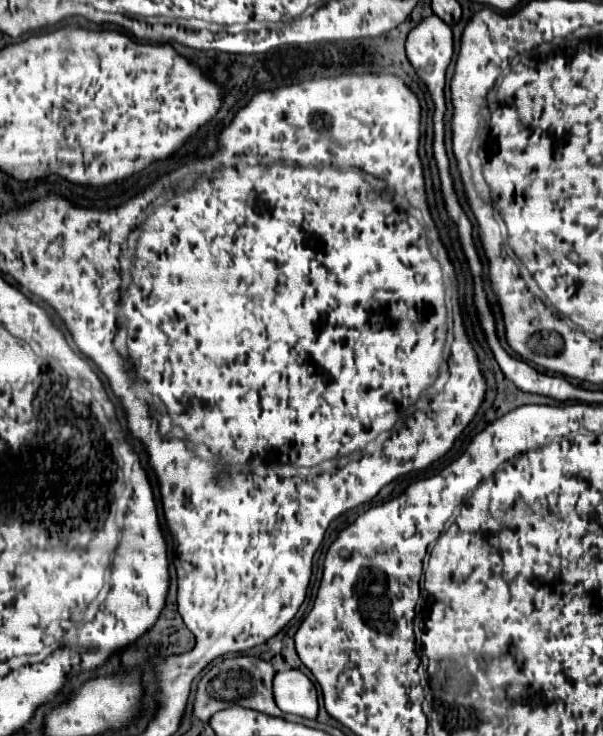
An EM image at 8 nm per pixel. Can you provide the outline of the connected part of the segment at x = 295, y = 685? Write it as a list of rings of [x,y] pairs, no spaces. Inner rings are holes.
[[[301,670],[277,672],[273,678],[273,696],[283,712],[309,720],[317,716],[317,690]]]

